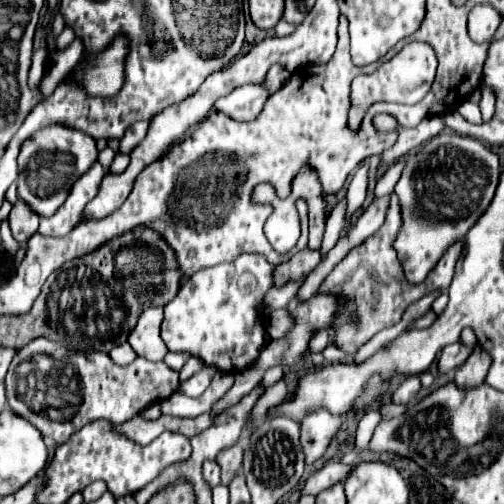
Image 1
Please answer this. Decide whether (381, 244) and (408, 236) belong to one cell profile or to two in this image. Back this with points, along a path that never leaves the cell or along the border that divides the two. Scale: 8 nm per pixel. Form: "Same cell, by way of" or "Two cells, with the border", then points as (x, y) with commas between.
Two cells, with the border (399, 198), (403, 223), (401, 223), (401, 229), (398, 230), (392, 246), (401, 264), (404, 279)

